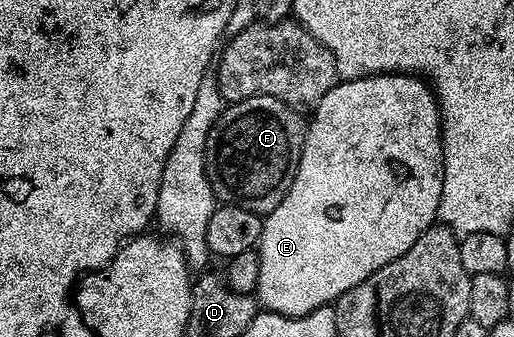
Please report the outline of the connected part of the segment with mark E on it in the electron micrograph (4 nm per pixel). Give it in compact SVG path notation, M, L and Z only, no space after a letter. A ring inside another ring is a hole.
M373 73L370 77L357 77L351 81L339 80L337 85L320 99L320 103L312 111L306 130L306 142L300 155L300 163L296 171L296 179L292 179L292 187L288 187L288 195L280 199L273 211L265 214L262 223L262 234L256 246L260 259L260 283L256 290L257 300L263 310L279 313L285 317L303 317L316 307L324 307L337 301L340 295L352 291L368 275L380 271L392 259L404 255L424 231L435 224L440 195L444 191L444 151L442 150L442 114L438 111L438 99L434 90L423 78L409 73Z

